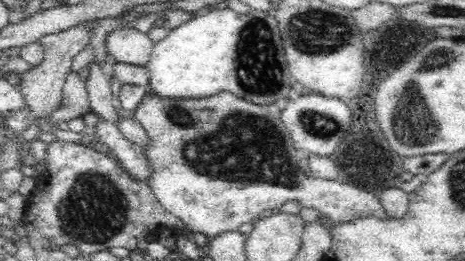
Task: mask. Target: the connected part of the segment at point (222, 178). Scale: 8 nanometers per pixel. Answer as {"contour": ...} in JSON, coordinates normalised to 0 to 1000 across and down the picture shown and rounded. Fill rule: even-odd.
{"contour":[[[318,345],[299,402],[292,406],[288,452],[308,483],[314,533],[318,533],[310,571],[312,609],[316,609],[314,632],[318,632],[318,655],[323,655],[314,686],[318,716],[338,751],[342,778],[378,839],[394,847],[402,877],[419,893],[439,897],[447,916],[462,912],[465,900],[486,889],[512,885],[514,866],[523,862],[523,854],[544,858],[570,820],[600,808],[602,793],[619,770],[643,770],[652,797],[673,797],[686,812],[686,824],[695,824],[695,831],[703,831],[712,847],[725,847],[725,854],[791,835],[794,828],[824,847],[843,843],[817,782],[817,762],[785,724],[772,724],[770,713],[759,713],[746,697],[712,693],[695,682],[673,686],[673,674],[656,678],[656,655],[647,655],[643,640],[647,590],[634,563],[626,513],[622,513],[613,475],[604,464],[602,444],[578,429],[570,402],[548,402],[546,391],[531,395],[529,375],[514,372],[510,379],[497,356],[449,360],[447,372],[428,375],[368,375],[342,368],[338,352]]]}

